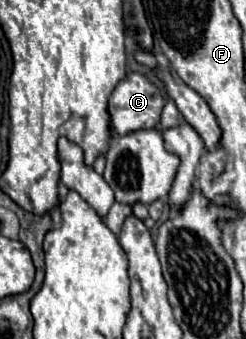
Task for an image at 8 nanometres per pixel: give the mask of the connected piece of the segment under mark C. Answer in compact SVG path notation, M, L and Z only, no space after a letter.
M129 73L109 97L109 121L115 135L153 129L161 117L163 97L141 73Z

